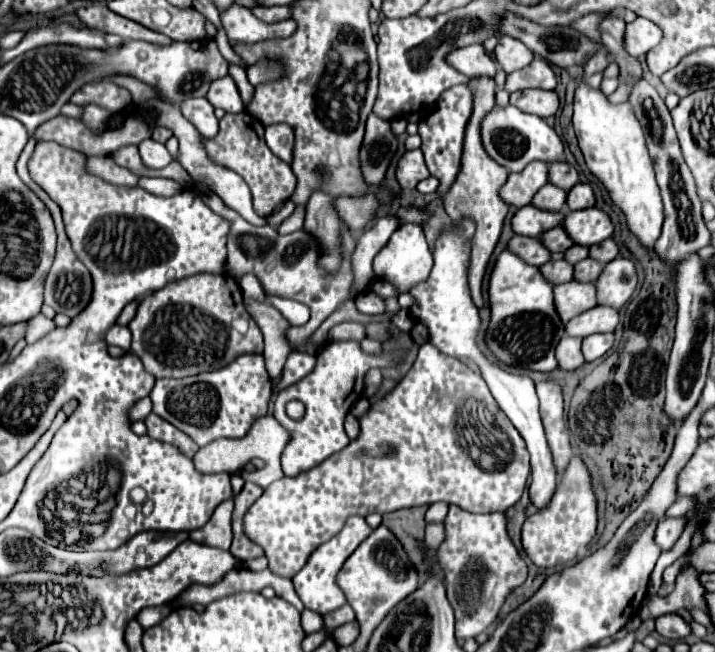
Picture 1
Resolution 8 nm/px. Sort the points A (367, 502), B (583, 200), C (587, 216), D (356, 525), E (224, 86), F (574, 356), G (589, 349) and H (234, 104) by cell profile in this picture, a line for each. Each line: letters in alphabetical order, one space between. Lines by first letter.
A
B
C
D
E H
F
G

